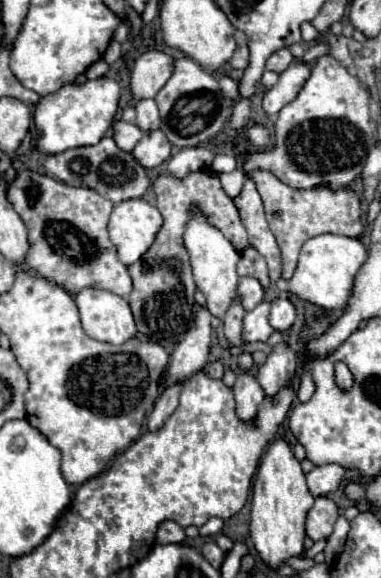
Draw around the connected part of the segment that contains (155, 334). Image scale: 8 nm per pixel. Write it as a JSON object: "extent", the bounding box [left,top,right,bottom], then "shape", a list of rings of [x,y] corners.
{"extent":[129,170,221,342],"shape":[[[201,170],[201,172],[189,174],[183,180],[175,180],[169,174],[161,174],[153,182],[153,190],[155,190],[155,196],[157,196],[157,208],[161,210],[165,222],[163,222],[163,228],[159,230],[153,246],[143,254],[141,260],[137,260],[135,264],[129,266],[129,276],[133,280],[133,290],[129,294],[129,304],[131,304],[133,316],[135,316],[137,330],[141,334],[149,336],[155,342],[177,338],[177,336],[181,336],[191,326],[193,306],[195,306],[195,298],[193,298],[193,294],[195,294],[195,282],[193,282],[193,274],[191,274],[191,266],[189,266],[189,256],[187,256],[187,250],[183,246],[183,238],[181,236],[183,236],[183,230],[185,230],[185,222],[189,218],[189,208],[193,204],[197,204],[195,196],[203,194],[203,190],[207,192],[207,186],[213,186],[215,182],[217,182],[217,186],[221,186],[219,184],[219,178],[211,170]]]}

